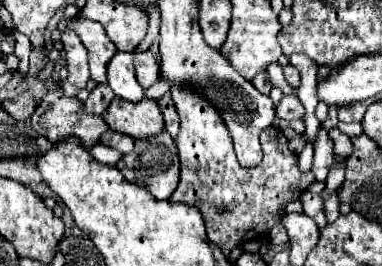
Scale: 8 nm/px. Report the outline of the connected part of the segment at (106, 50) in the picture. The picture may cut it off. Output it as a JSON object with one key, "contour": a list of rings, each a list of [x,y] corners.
{"contour":[[[72,18],[72,20],[62,20],[58,24],[60,30],[66,28],[74,28],[76,34],[80,36],[82,44],[88,50],[88,62],[90,62],[90,74],[92,80],[96,84],[106,84],[106,66],[108,60],[118,52],[116,46],[108,40],[104,28],[94,22],[94,20],[86,20],[86,18]]]}

